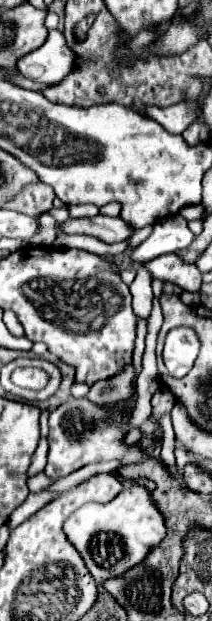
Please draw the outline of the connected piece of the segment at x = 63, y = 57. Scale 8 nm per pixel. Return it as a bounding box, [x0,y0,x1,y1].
[16,30,76,84]

